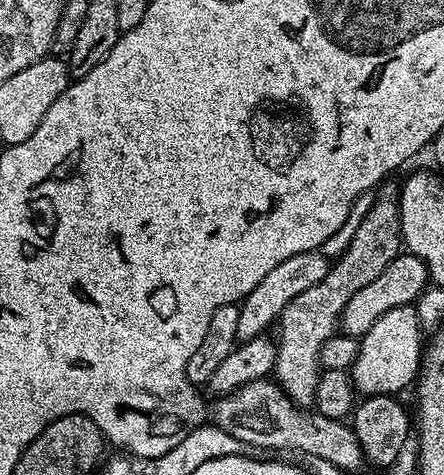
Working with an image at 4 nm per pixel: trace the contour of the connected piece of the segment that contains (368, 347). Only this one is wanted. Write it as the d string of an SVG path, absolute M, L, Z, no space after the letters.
M413 305L389 310L382 314L366 334L359 337L360 349L350 369L357 393L364 396L396 396L411 385L420 373L426 347L425 337L420 337L422 325Z

